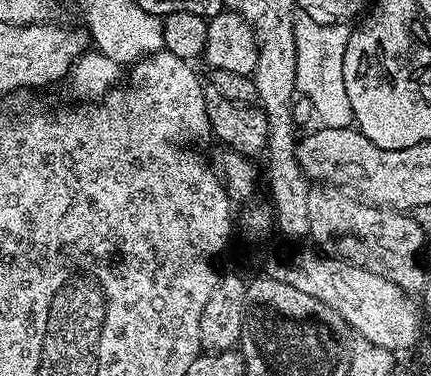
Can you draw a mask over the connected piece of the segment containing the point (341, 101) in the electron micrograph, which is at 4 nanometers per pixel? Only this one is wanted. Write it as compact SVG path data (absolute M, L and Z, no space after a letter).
M298 17L293 23L293 39L297 49L296 93L302 94L321 117L322 127L348 130L354 125L351 100L347 100L347 84L343 84L343 56L351 30L348 25L324 26L313 18Z

